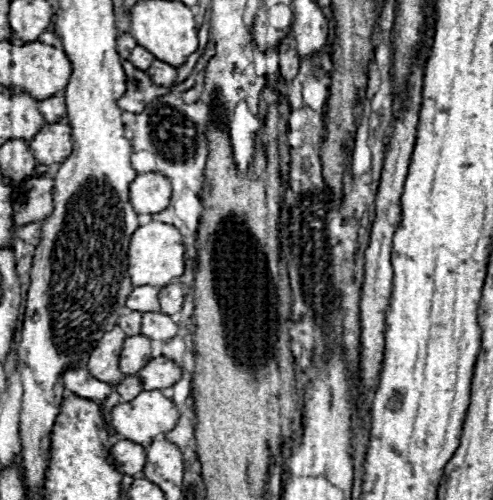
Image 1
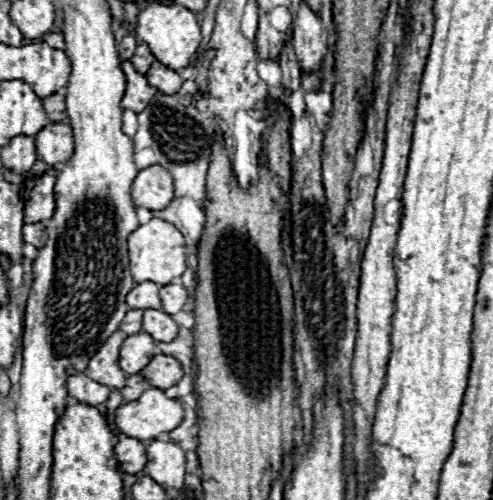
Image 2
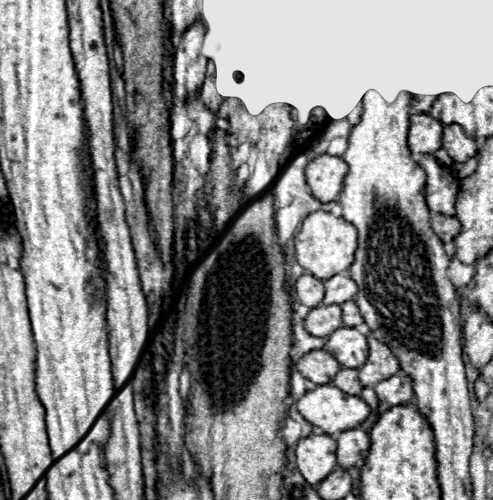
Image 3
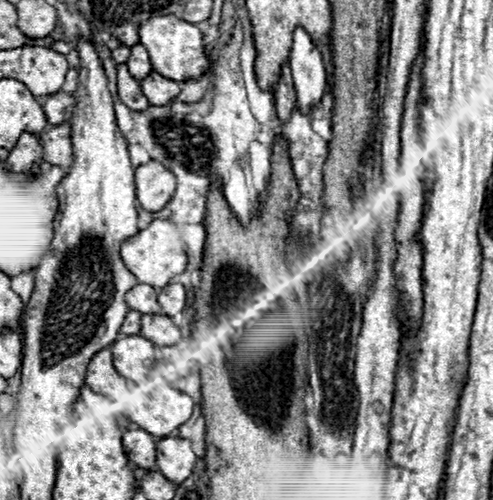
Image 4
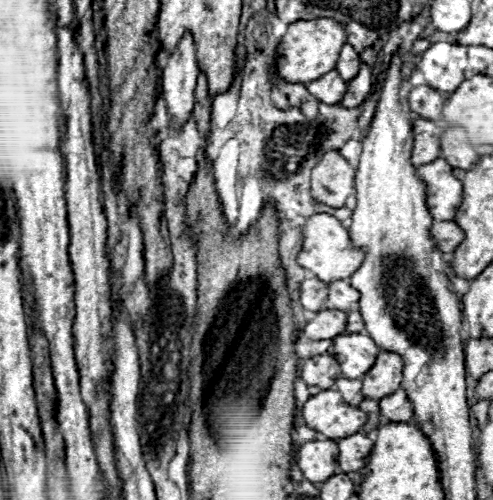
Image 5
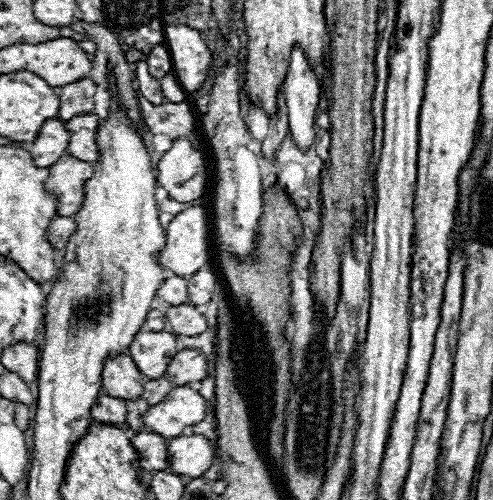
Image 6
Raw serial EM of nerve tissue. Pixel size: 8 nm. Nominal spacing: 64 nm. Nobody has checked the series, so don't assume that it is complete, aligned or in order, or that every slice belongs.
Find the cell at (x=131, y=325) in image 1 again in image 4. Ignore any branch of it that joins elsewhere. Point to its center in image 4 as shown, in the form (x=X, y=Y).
(x=132, y=324)

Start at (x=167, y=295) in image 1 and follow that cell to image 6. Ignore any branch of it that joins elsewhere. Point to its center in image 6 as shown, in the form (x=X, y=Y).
(x=202, y=284)

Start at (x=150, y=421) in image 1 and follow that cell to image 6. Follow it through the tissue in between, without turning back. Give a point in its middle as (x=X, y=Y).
(x=184, y=407)

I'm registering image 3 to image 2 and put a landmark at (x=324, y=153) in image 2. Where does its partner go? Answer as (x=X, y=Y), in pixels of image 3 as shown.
(x=177, y=160)

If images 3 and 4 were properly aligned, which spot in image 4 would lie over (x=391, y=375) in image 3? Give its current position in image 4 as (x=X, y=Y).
(x=91, y=384)

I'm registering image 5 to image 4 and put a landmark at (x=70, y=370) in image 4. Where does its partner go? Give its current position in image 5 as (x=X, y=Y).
(x=418, y=366)

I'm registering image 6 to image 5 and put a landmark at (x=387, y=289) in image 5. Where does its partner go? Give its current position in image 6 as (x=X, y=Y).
(x=120, y=284)

